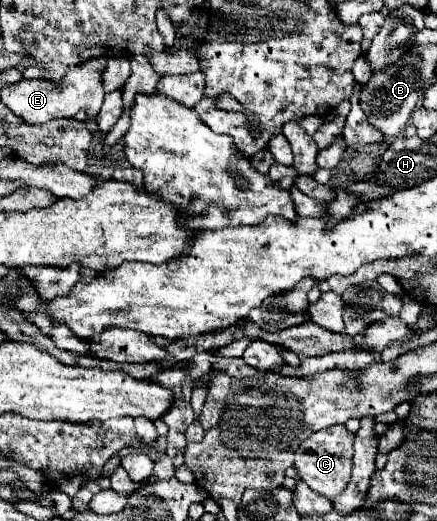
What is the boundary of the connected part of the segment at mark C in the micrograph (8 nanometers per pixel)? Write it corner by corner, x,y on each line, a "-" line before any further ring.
336,424
330,428
324,428
320,432
314,432
308,440
304,440
296,450
296,470
302,482
306,482
314,492
324,494
332,500
332,496
340,494
340,488
348,482
350,468
352,468
352,442
354,434
346,430
344,424

